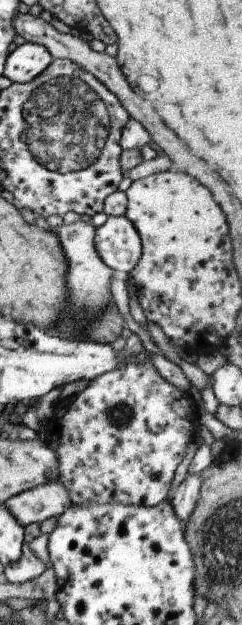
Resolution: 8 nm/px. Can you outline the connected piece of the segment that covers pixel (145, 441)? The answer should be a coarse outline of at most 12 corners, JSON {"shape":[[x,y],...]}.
{"shape":[[151,363],[88,381],[45,443],[73,505],[169,497],[198,432]]}

